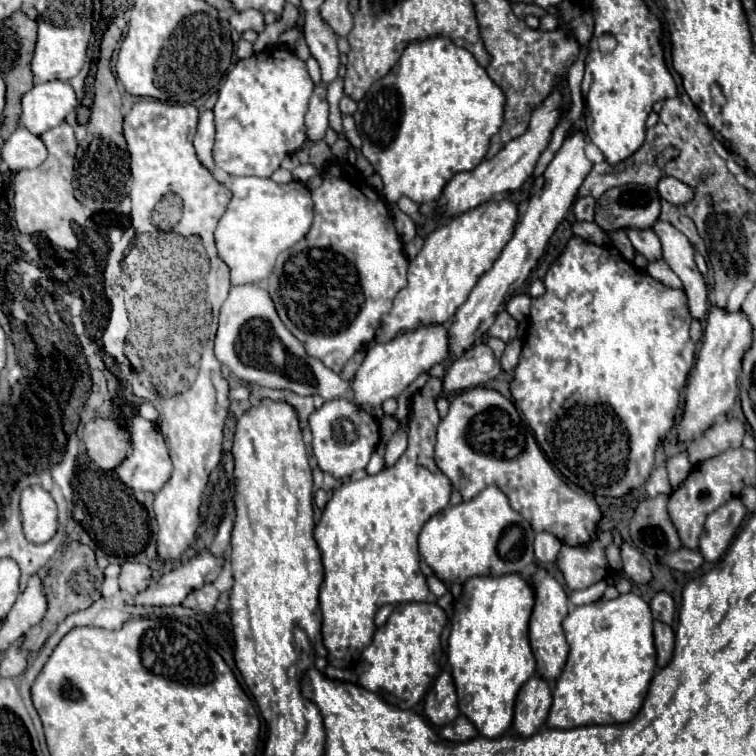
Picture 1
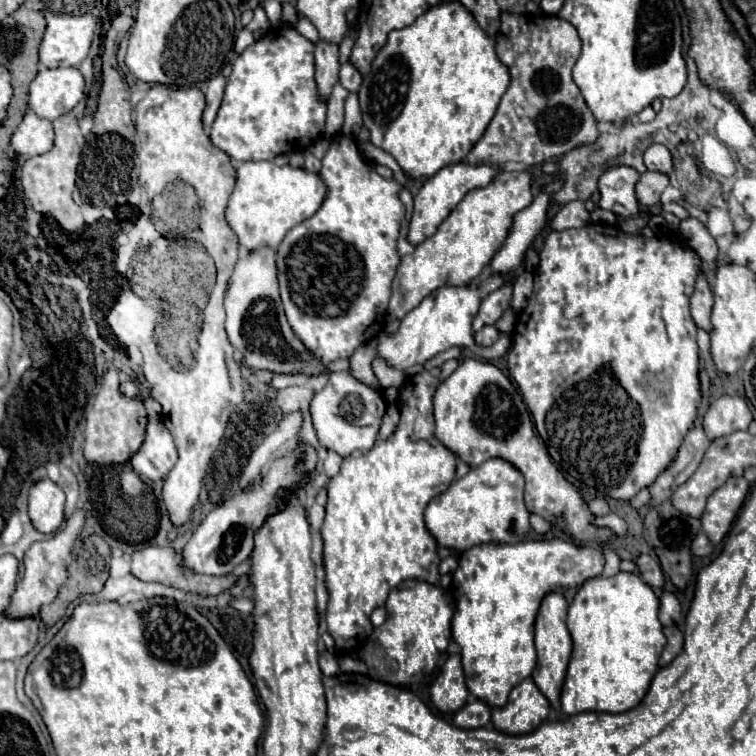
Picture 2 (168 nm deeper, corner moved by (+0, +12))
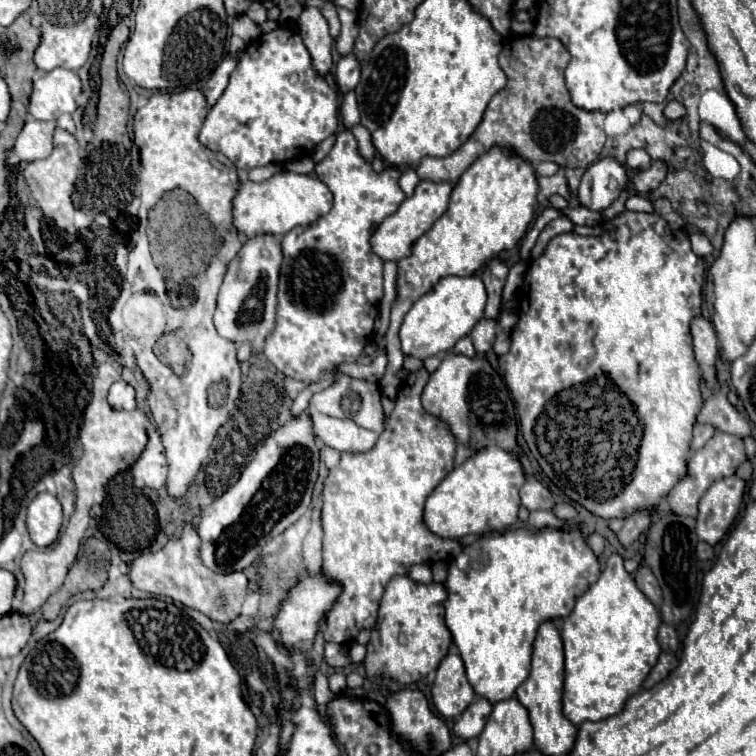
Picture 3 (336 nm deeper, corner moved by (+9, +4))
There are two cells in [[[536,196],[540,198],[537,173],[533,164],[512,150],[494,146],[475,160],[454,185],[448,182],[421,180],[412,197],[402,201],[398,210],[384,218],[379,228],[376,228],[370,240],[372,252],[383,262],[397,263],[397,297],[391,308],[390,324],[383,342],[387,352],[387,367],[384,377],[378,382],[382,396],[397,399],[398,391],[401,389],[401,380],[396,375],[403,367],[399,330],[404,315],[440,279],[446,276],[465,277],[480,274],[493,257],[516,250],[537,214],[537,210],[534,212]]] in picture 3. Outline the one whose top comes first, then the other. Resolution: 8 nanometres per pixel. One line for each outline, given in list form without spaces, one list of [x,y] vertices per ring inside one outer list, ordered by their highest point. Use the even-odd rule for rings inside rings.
[[[501,146],[492,147],[486,154],[475,160],[460,176],[458,182],[453,185],[446,212],[434,222],[428,229],[428,232],[425,232],[424,235],[416,240],[411,255],[397,262],[397,280],[395,285],[397,297],[391,308],[390,324],[383,342],[387,352],[387,367],[384,377],[378,382],[382,396],[397,399],[398,391],[401,389],[401,380],[396,375],[403,367],[403,352],[399,330],[404,315],[440,279],[446,278],[446,276],[465,277],[480,274],[480,271],[484,269],[485,265],[493,257],[516,250],[537,214],[537,210],[534,212],[536,196],[540,198],[537,173],[535,173],[533,164],[522,158],[520,154],[516,154],[516,152]]]
[[[421,180],[414,189],[412,197],[407,197],[398,210],[384,218],[379,228],[372,234],[370,248],[383,262],[399,262],[410,256],[416,240],[428,232],[428,229],[446,212],[452,194],[453,185],[448,182]]]

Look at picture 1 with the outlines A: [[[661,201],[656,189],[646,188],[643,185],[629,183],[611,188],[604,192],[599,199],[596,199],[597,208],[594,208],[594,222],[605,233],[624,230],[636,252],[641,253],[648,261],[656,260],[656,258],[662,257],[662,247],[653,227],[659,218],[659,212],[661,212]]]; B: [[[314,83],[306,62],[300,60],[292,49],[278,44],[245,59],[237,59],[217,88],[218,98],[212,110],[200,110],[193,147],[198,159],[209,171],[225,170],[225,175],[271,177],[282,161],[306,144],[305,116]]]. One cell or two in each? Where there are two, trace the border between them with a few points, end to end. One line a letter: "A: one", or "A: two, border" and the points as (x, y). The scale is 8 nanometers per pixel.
A: two, border (652, 228), (626, 228), (624, 230)
B: two, border (212, 109), (215, 136), (211, 157), (216, 167)

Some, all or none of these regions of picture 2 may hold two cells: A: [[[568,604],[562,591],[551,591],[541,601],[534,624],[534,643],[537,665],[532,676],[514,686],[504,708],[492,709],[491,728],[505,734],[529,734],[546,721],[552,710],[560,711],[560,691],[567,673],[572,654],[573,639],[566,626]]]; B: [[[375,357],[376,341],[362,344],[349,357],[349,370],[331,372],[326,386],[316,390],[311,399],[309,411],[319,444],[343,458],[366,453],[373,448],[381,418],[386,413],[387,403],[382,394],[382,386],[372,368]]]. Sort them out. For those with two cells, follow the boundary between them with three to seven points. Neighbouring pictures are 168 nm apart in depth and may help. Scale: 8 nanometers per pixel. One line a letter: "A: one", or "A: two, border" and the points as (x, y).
A: two, border (529, 677), (548, 700), (551, 710)
B: two, border (348, 372), (363, 383), (381, 391)

